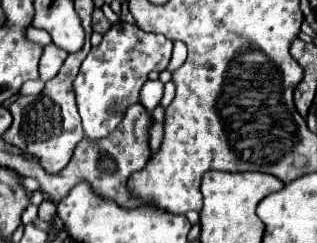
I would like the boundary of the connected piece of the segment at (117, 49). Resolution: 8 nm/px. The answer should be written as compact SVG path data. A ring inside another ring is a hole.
M114 25L98 47L92 47L74 79L76 105L82 117L84 135L98 141L112 133L124 119L130 105L138 103L138 93L148 81L150 71L164 71L172 57L172 41L164 35L146 33L138 25Z

